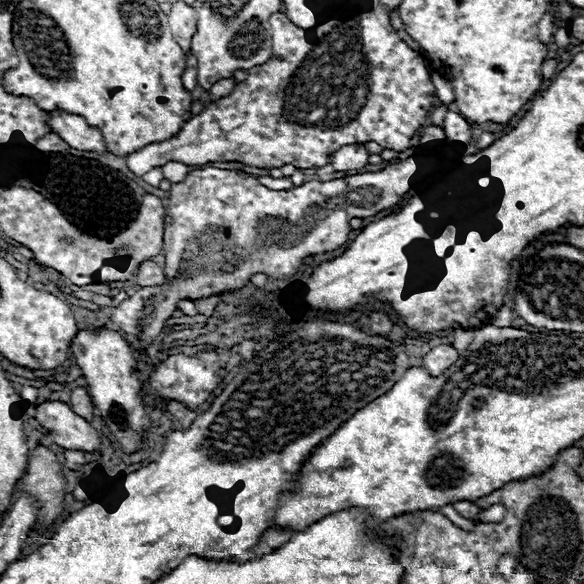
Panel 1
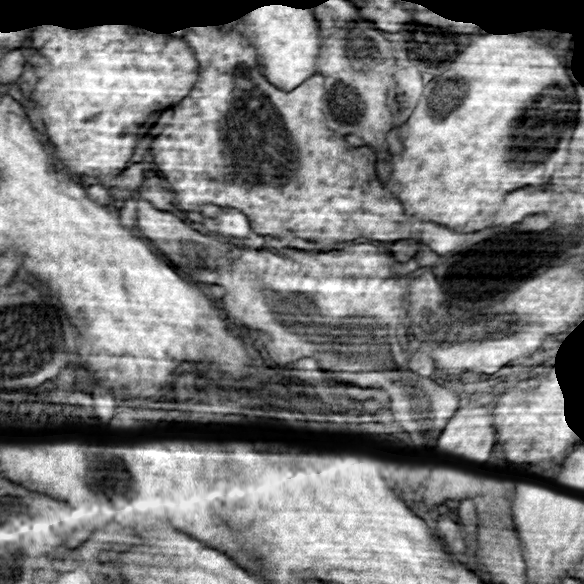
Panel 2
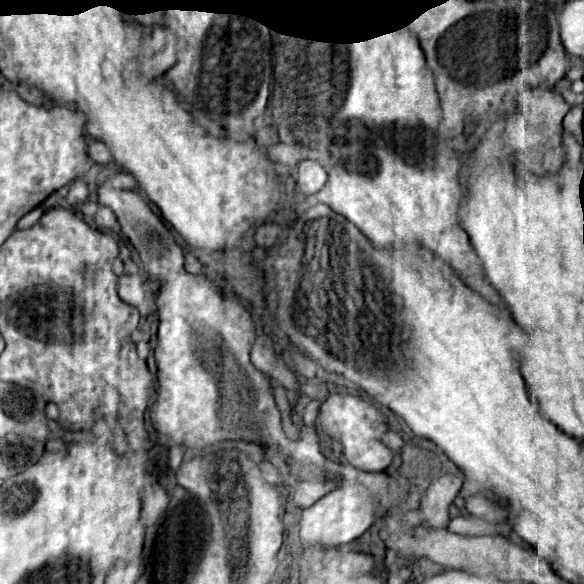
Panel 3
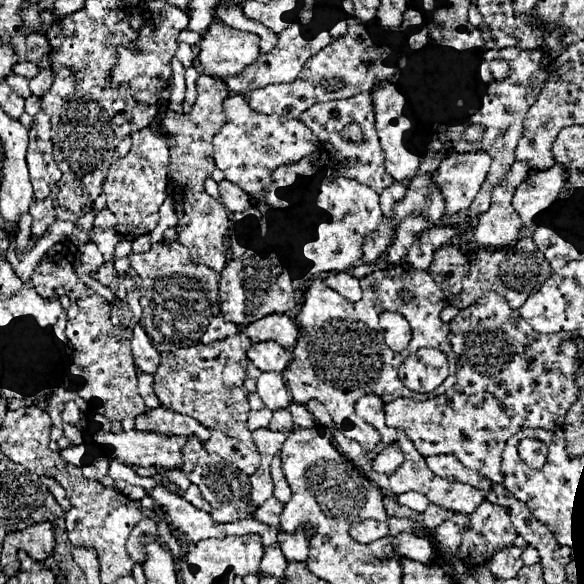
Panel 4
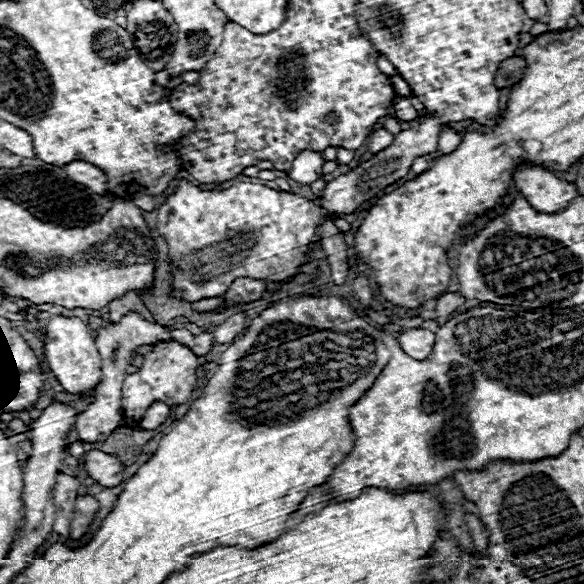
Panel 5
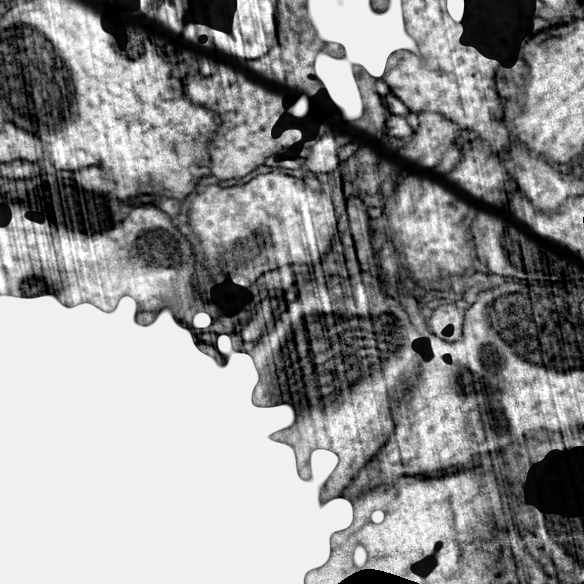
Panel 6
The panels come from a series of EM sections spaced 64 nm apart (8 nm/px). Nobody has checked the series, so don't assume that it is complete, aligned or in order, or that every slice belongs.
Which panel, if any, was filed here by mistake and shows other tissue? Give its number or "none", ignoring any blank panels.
4

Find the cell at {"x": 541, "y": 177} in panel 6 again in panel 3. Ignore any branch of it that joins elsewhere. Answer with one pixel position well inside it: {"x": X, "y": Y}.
{"x": 161, "y": 51}

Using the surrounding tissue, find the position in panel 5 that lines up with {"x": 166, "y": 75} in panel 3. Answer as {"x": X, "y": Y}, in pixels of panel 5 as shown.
{"x": 524, "y": 204}

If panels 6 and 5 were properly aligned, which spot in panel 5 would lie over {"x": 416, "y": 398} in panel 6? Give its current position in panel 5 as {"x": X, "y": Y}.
{"x": 382, "y": 412}

